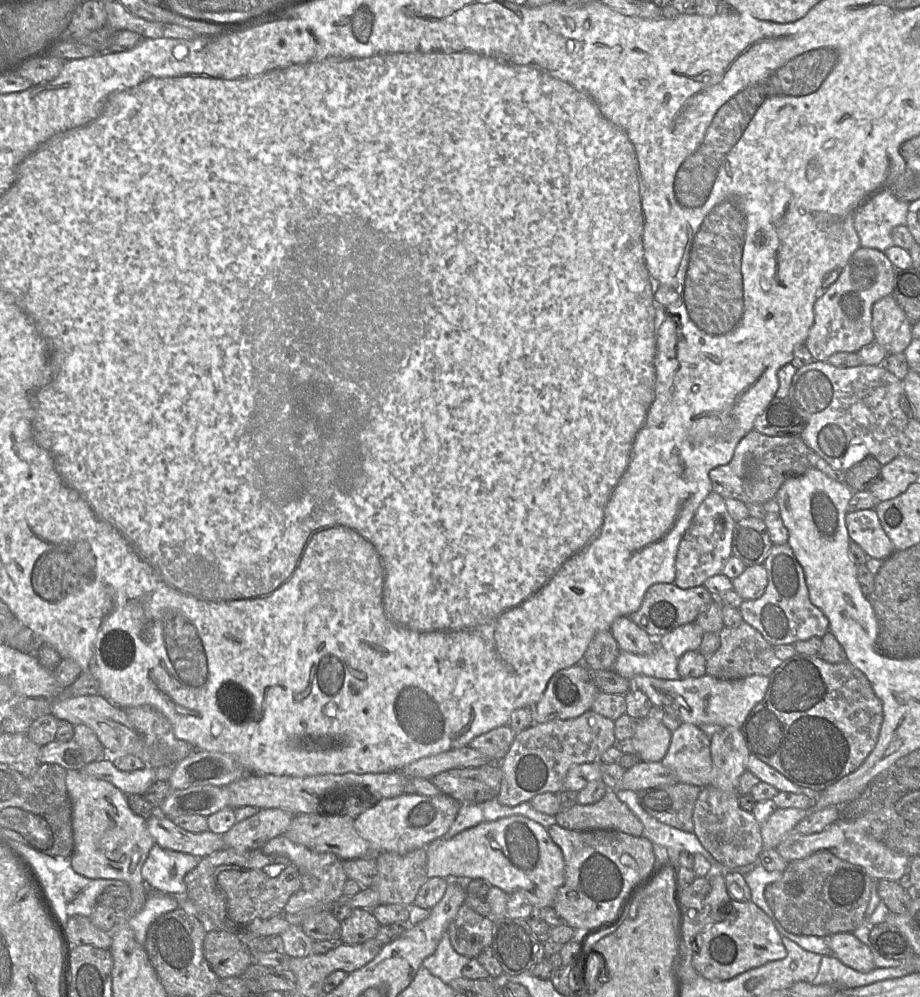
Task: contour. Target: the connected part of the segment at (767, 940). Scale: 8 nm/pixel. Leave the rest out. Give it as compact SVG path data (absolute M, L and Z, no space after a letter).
M731 900L726 918L696 936L692 965L700 976L708 980L730 980L770 961L784 959L787 951L781 937L769 916L753 902Z

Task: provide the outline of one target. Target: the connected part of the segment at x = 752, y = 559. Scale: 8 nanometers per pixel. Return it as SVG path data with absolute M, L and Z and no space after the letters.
M749 516L735 523L732 554L742 560L747 567L763 564L772 546L763 520Z

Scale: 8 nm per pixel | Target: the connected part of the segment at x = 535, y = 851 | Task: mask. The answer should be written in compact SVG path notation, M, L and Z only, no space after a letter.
M512 815L480 823L452 838L439 838L425 847L428 878L440 876L448 880L469 881L481 878L502 889L506 894L522 893L534 908L552 907L558 889L565 881L565 862L562 850L554 843L548 829L521 815Z

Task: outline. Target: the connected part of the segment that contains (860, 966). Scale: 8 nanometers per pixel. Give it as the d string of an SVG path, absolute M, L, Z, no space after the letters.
M852 932L831 934L824 939L832 955L844 965L859 972L870 972L875 969L872 951Z

